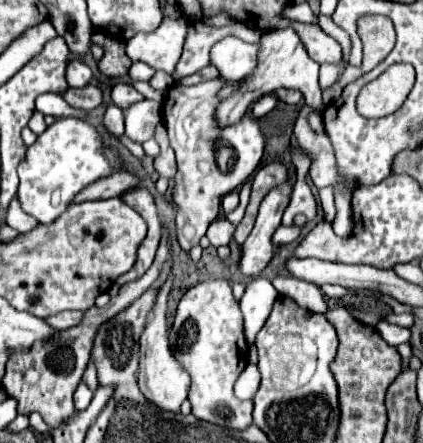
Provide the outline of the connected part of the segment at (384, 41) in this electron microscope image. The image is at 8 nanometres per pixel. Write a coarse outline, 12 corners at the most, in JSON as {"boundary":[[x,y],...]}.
{"boundary":[[367,16],[363,64],[347,66],[325,96],[339,98],[349,82],[375,68],[395,46],[393,22]]}

